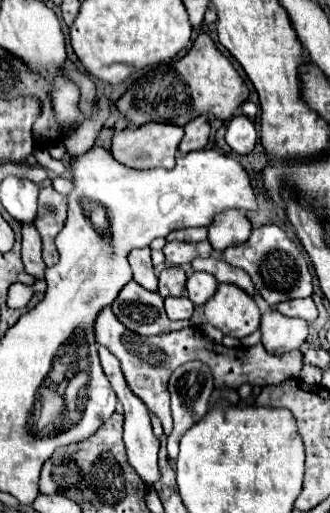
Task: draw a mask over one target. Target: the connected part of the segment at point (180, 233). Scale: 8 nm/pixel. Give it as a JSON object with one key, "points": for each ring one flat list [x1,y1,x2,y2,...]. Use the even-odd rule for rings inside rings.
{"points":[[193,227,193,229,177,229,167,235,167,241,203,241,207,239,207,227]]}

